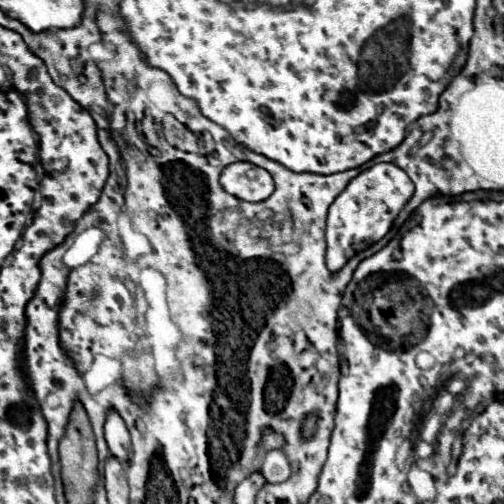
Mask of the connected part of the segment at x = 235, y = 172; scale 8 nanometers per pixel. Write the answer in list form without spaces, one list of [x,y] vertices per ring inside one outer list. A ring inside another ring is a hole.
[[[231,163],[221,171],[221,187],[243,201],[263,201],[275,191],[271,175],[253,163]]]

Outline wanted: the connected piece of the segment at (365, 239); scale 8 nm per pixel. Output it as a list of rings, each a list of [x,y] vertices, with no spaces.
[[[377,163],[361,171],[345,191],[333,201],[327,217],[327,267],[339,271],[355,253],[367,249],[371,243],[383,239],[391,229],[395,217],[413,197],[415,185],[403,169],[395,163]]]

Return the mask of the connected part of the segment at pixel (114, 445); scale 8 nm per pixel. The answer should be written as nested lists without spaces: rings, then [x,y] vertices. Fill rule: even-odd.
[[[111,409],[105,419],[105,441],[109,445],[109,451],[123,463],[127,465],[131,457],[131,441],[129,441],[129,431],[121,415]]]

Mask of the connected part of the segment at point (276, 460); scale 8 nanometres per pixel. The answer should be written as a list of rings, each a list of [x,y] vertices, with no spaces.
[[[269,451],[263,457],[261,473],[269,483],[287,481],[289,475],[291,475],[291,467],[289,467],[289,461],[285,459],[285,453],[283,451]]]

